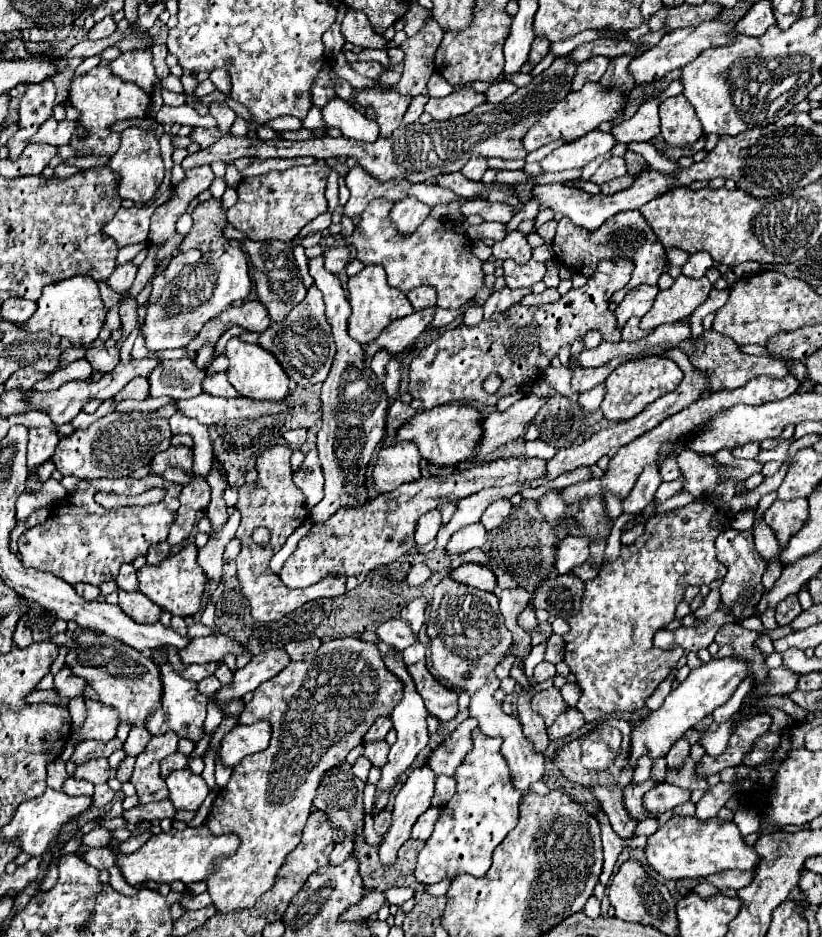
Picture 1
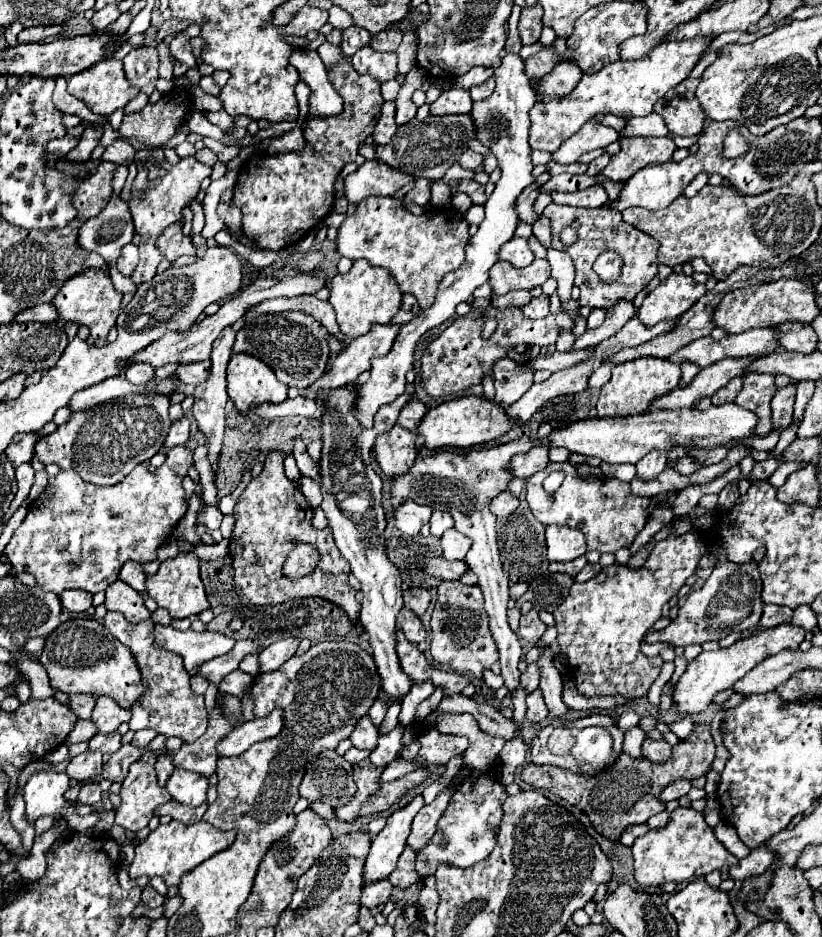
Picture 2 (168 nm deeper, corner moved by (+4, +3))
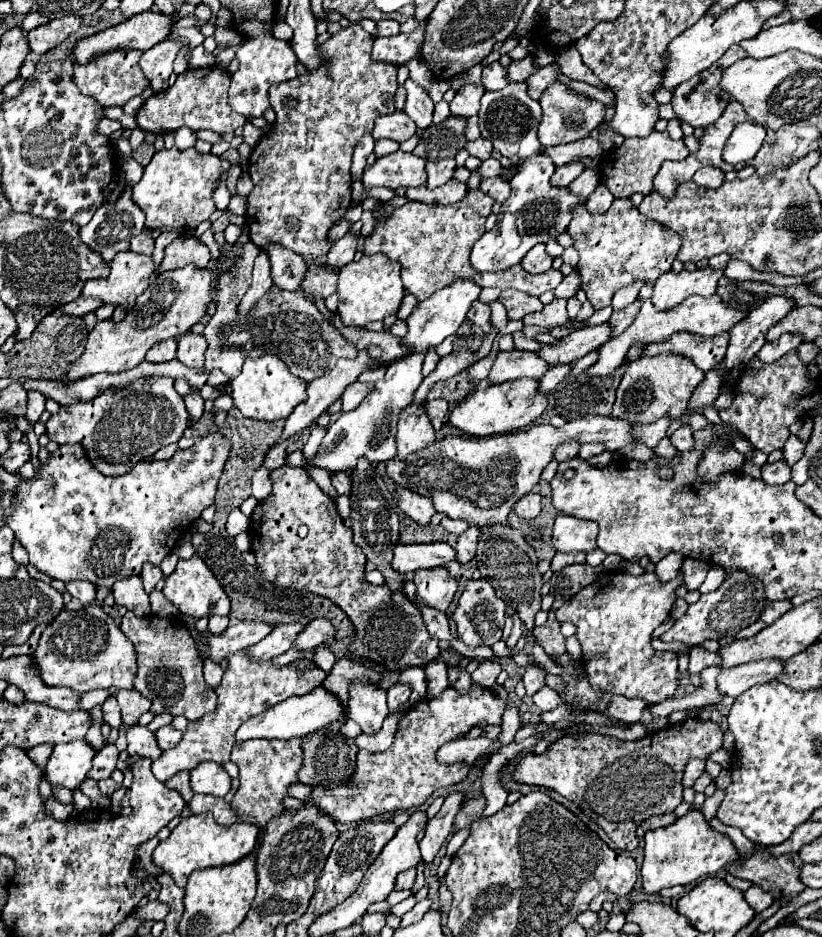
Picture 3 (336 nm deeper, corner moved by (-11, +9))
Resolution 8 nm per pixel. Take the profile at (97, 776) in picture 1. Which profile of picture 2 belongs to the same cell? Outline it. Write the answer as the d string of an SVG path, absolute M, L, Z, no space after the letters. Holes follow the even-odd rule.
M86 751L78 757L72 757L66 769L66 775L76 781L84 781L102 773L102 753L100 751Z

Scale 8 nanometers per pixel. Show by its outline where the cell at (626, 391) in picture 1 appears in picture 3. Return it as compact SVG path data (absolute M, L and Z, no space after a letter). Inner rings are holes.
M655 355L655 357L639 357L637 361L631 361L627 367L627 373L621 379L621 385L617 389L617 399L613 405L613 417L623 417L627 421L635 423L655 423L661 417L679 419L687 407L693 391L697 385L705 379L705 373L699 371L689 357L679 355Z

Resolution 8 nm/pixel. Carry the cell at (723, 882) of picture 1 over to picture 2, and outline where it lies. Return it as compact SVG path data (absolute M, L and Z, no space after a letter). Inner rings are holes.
M756 847L750 851L748 857L740 859L740 863L736 867L730 867L728 869L728 877L730 879L746 879L746 877L752 877L752 875L762 875L774 861L774 855L768 847Z

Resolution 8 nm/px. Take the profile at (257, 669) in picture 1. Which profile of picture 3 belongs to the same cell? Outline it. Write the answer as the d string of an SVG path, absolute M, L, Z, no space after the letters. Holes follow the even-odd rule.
M317 617L309 623L309 627L303 633L299 633L295 641L295 649L313 649L325 645L333 635L335 635L335 627L331 625L331 621Z

